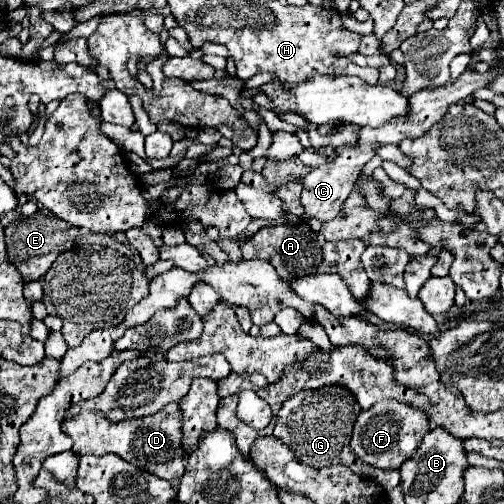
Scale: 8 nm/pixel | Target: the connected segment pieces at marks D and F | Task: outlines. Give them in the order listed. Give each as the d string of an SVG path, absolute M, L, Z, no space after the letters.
M167 404L161 412L137 418L137 420L123 420L123 422L109 422L99 412L81 412L73 420L67 420L63 424L63 432L73 438L71 452L77 456L83 454L117 454L125 458L131 464L137 464L139 468L145 468L147 472L155 474L157 478L177 482L185 472L185 450L181 446L181 410L179 404Z
M385 400L359 414L351 434L351 450L359 460L373 468L397 470L407 458L417 452L423 436L429 430L429 418L425 416L425 412L417 412L415 408L409 408L407 404L395 400Z

